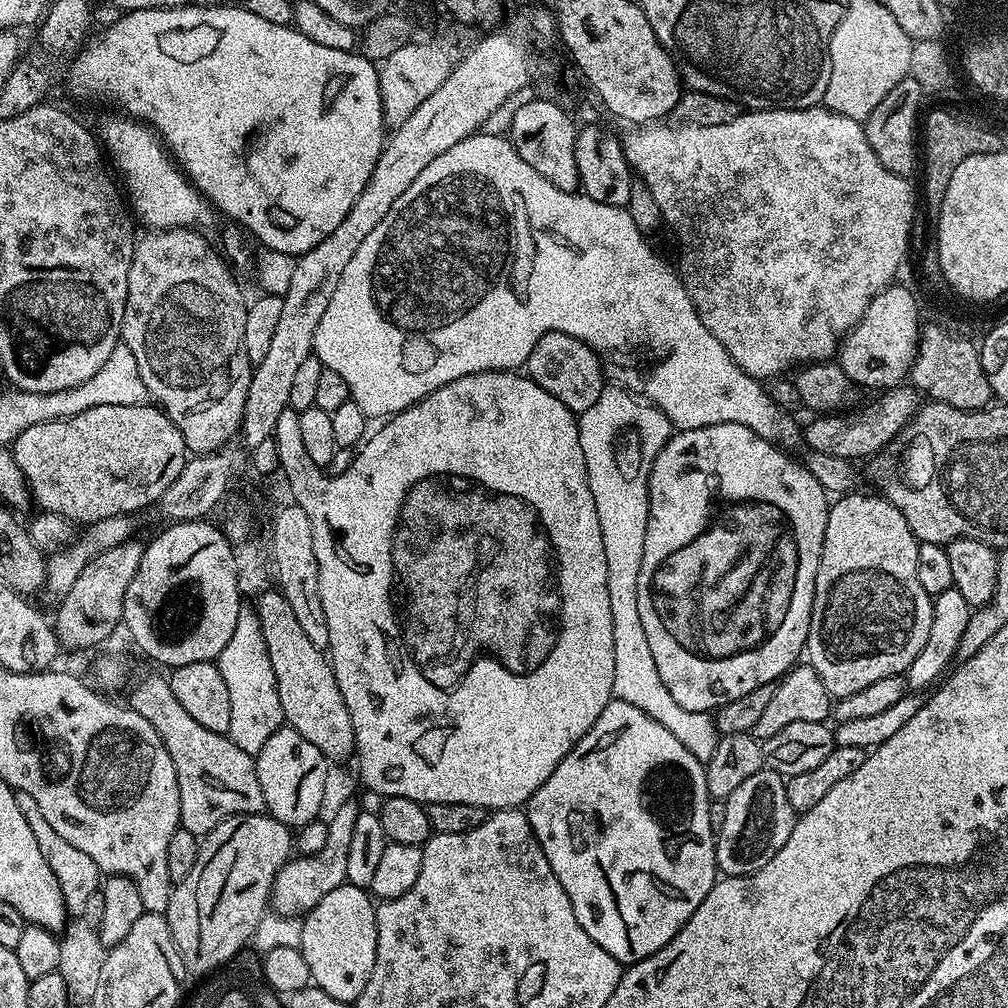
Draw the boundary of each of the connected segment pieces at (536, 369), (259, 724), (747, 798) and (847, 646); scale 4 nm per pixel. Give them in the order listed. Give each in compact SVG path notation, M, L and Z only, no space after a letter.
M548 332L530 350L530 358L526 365L526 375L533 380L546 394L554 394L562 406L566 406L574 413L583 414L598 402L598 398L605 390L606 377L604 367L590 346L586 346L578 338L561 332Z
M241 607L234 622L234 634L226 642L226 650L215 661L226 681L230 693L230 726L227 735L241 750L258 753L266 746L266 738L285 723L282 702L278 698L278 686L274 678L274 666L270 666L270 654L266 650L266 638L262 638L262 626L258 622L255 607Z
M765 766L750 774L750 778L723 801L726 818L716 836L716 866L724 876L749 876L766 866L766 862L786 846L798 814L790 806L790 798L786 798L784 782L785 777Z
M860 490L841 495L837 500L840 501L829 507L826 518L806 645L807 663L822 678L822 686L833 698L858 694L858 690L882 678L907 673L910 662L918 658L918 650L926 646L926 637L930 635L933 601L918 582L920 544L902 510L883 494L863 496Z

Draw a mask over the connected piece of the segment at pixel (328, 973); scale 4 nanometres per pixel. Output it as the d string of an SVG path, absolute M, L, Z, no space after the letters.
M345 882L323 896L303 917L303 922L299 950L302 958L306 958L306 966L310 966L311 983L326 990L330 998L338 998L346 1006L351 1005L362 994L362 990L366 990L366 982L370 982L370 970L374 970L376 904L373 897L365 889Z

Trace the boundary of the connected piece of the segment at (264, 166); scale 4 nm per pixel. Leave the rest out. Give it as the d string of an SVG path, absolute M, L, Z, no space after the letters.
M186 6L185 8L175 8L174 10L134 10L133 12L125 12L117 18L113 24L105 27L100 33L101 36L97 40L89 39L87 43L75 53L76 61L72 64L72 69L68 72L68 88L76 96L105 96L108 100L113 100L117 104L121 113L127 114L134 120L139 120L148 125L161 140L164 141L165 148L172 153L173 160L176 161L181 172L191 180L192 185L207 198L208 203L216 209L221 217L229 216L233 225L239 226L249 237L257 236L264 243L263 247L270 251L280 251L282 254L290 255L295 258L306 254L307 251L314 249L314 246L322 242L324 238L331 236L334 230L343 222L350 212L350 208L354 206L354 202L358 201L358 196L362 194L362 190L366 189L371 175L374 172L375 164L379 160L379 156L384 150L386 143L386 125L384 115L382 114L382 94L378 84L378 68L375 63L367 60L359 51L353 50L330 50L330 46L321 46L318 42L314 42L314 38L306 38L306 34L302 34L295 26L274 26L274 22L266 22L263 18L258 18L258 14L250 14L247 6L240 8L227 8L221 6L218 8L195 8L194 6Z

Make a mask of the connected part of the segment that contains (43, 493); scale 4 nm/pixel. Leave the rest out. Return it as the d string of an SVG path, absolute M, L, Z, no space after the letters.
M151 403L130 406L114 406L114 405L95 405L93 409L83 410L80 414L74 414L73 417L64 417L61 420L48 421L45 424L36 424L24 429L18 434L16 440L10 445L14 454L14 462L18 462L22 474L26 478L28 488L32 492L32 499L39 507L46 512L56 512L59 516L65 516L70 522L82 523L82 526L92 525L102 518L110 518L111 516L122 516L125 514L136 514L139 508L155 505L160 495L168 489L170 482L174 482L174 478L178 478L178 474L182 474L182 466L184 461L189 459L190 453L184 444L182 434L178 430L178 426L174 426L174 422L159 407L153 406Z

